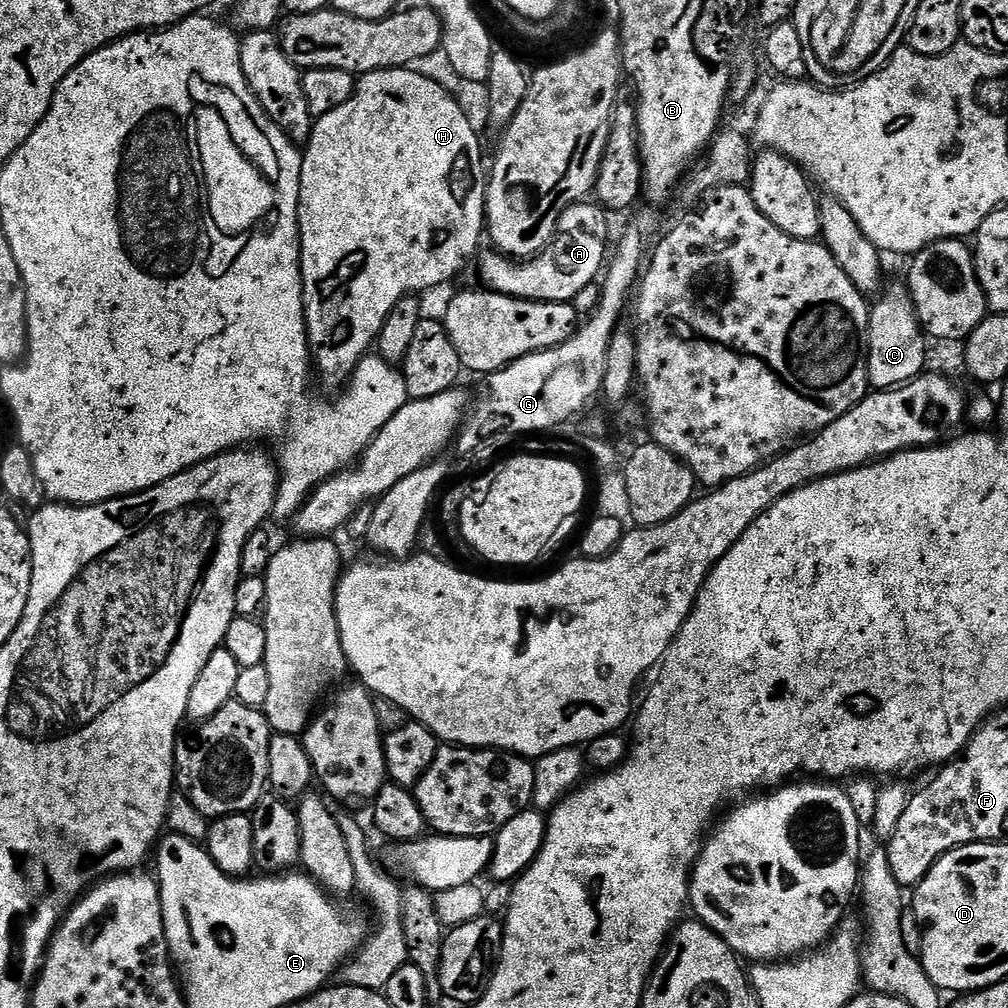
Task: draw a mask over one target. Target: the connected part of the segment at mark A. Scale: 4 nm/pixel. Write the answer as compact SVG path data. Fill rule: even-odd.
M592 203L592 204L588 204ZM599 203L572 204L562 214L558 235L543 252L519 261L499 250L488 250L480 260L480 280L489 292L519 300L566 304L575 301L605 271L610 256L608 216Z

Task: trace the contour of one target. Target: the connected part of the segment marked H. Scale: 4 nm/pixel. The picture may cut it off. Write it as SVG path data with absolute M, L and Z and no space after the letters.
M409 66L406 68L387 68L386 70L378 70L377 72L365 72L357 79L356 91L352 93L351 100L347 100L342 106L338 106L338 110L330 110L328 116L319 117L318 122L313 123L312 138L310 146L305 147L302 152L300 161L300 197L298 198L298 226L300 227L300 269L302 270L302 282L304 283L304 321L308 327L308 338L312 349L312 359L318 365L318 376L324 380L328 380L328 384L332 388L336 388L340 383L343 385L346 380L346 374L351 373L355 365L359 364L361 359L369 355L368 340L376 342L379 338L380 331L383 328L385 316L388 316L392 308L396 306L400 299L409 294L424 294L431 284L444 284L448 280L448 276L452 276L456 272L456 268L460 268L464 264L464 260L468 260L472 256L472 251L480 244L480 236L482 240L482 176L480 180L480 136L476 132L472 132L472 120L468 116L464 116L464 112L460 108L456 108L456 104L452 100L448 100L448 96L444 92L440 92L440 88L436 84L432 84L432 80L428 76L416 76L417 69Z

